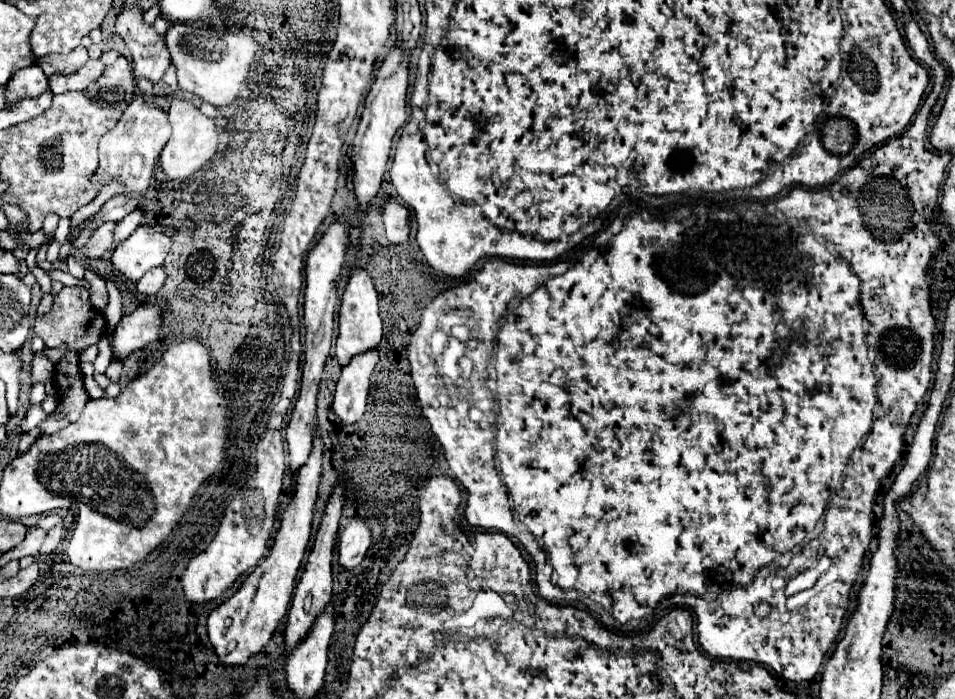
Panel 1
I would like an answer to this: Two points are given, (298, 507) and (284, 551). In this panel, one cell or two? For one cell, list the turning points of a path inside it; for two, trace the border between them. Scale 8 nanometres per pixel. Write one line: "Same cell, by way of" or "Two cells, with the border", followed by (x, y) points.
Same cell, by way of (292, 544)

